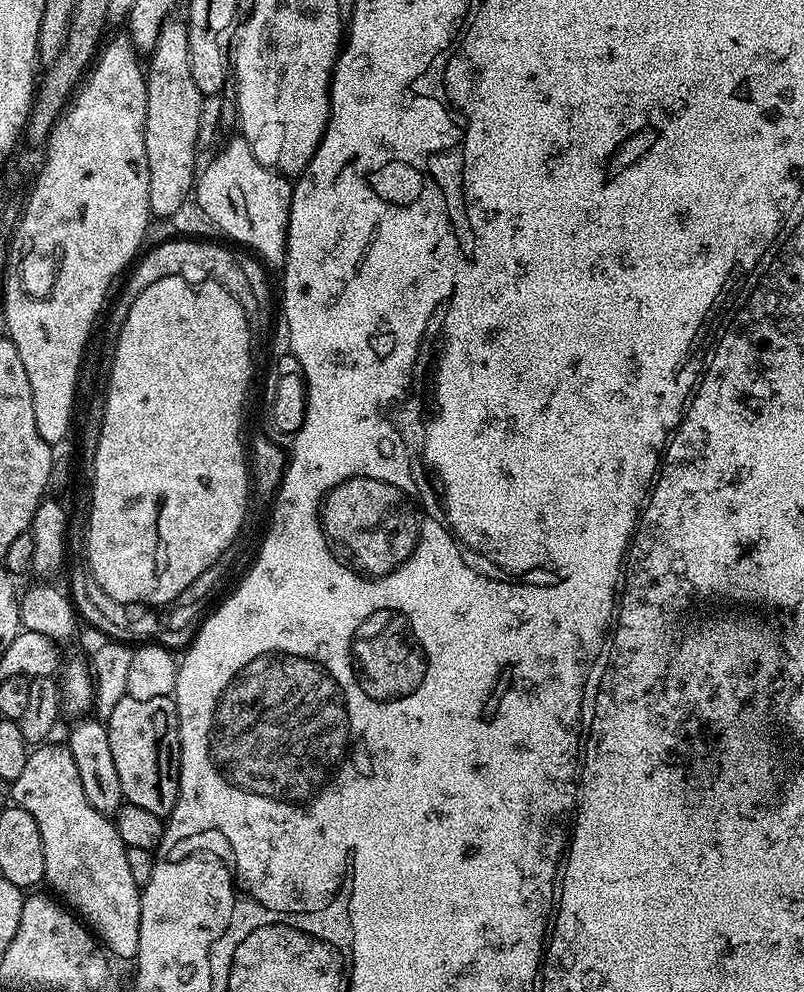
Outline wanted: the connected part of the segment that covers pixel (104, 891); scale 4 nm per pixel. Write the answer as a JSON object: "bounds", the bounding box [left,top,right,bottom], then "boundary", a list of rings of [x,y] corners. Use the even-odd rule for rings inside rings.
{"bounds":[11,743,142,961],"boundary":[[[41,743],[29,751],[22,774],[18,774],[18,778],[11,781],[11,803],[26,810],[34,817],[34,822],[38,822],[38,830],[42,834],[42,850],[46,858],[44,879],[47,887],[84,921],[97,941],[113,957],[116,955],[120,960],[135,961],[138,954],[142,888],[134,882],[130,866],[126,862],[129,848],[122,842],[115,823],[94,810],[94,806],[90,806],[90,801],[82,790],[82,782],[78,779],[78,769],[74,767],[74,754],[70,754],[67,743],[52,743]]]}

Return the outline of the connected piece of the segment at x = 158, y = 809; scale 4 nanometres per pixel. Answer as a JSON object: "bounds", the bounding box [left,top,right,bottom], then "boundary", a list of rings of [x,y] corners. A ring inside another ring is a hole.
{"bounds":[106,694,180,818],"boundary":[[[125,694],[106,719],[110,754],[122,781],[125,801],[166,818],[178,802],[180,789],[180,719],[171,695],[138,701]]]}

